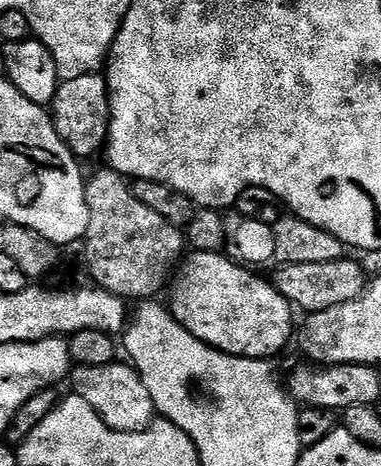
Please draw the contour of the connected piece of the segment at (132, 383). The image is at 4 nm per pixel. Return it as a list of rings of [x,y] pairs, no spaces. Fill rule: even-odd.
[[[121,363],[104,364],[103,367],[76,365],[70,371],[69,383],[71,382],[72,386],[70,389],[99,414],[109,429],[116,432],[138,432],[152,423],[157,413],[153,398],[135,368],[128,363]]]

